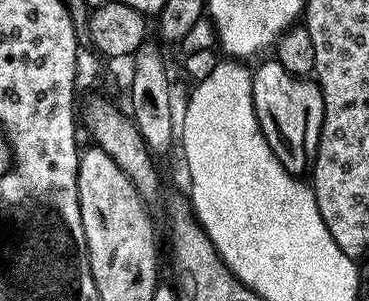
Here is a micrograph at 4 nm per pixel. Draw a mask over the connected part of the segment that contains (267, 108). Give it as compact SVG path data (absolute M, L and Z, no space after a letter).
M275 60L255 67L252 75L252 103L260 127L268 138L284 167L293 176L300 176L309 169L310 159L320 145L320 125L324 122L324 93L315 81L286 72Z

